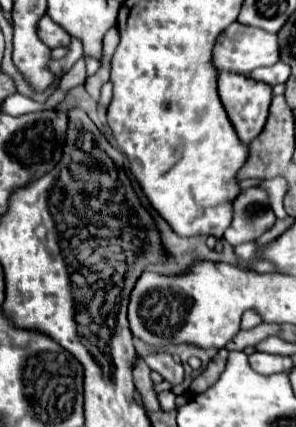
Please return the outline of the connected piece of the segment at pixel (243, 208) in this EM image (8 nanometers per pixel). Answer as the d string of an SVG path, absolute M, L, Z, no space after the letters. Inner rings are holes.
M244 189L234 199L234 219L226 229L226 241L230 245L240 245L252 239L258 239L264 231L268 231L276 221L268 205L268 195L258 189Z

